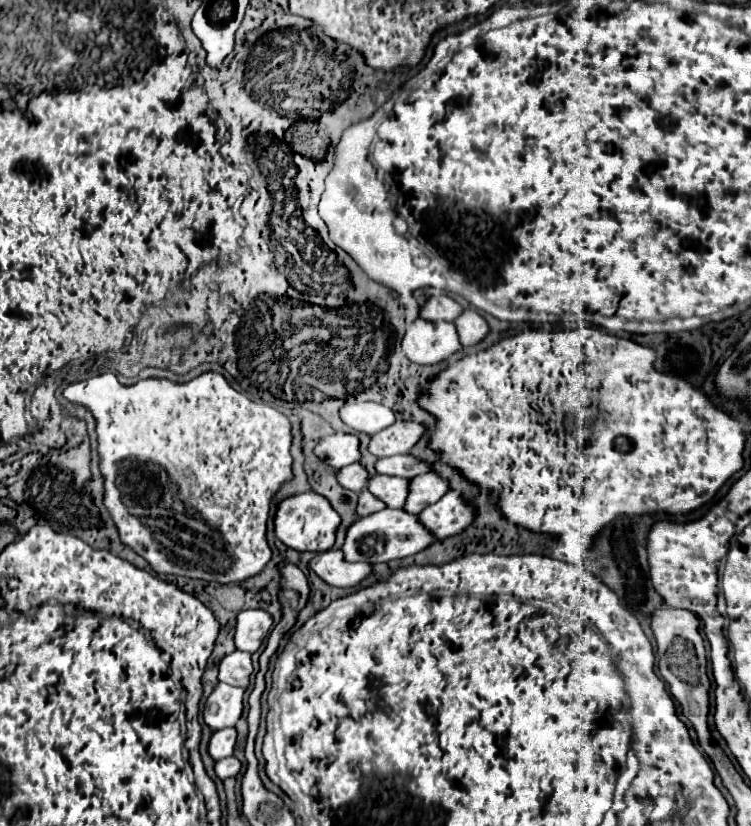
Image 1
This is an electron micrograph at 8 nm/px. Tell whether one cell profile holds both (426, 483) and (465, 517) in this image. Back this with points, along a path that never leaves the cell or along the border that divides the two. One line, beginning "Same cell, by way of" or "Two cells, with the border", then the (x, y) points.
Two cells, with the border (417, 515), (419, 515), (425, 508), (427, 508), (427, 506), (432, 506), (433, 504), (435, 504), (435, 502), (438, 502), (448, 491), (450, 491)

